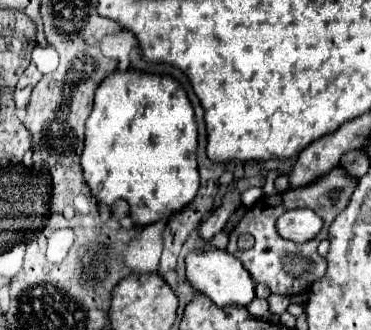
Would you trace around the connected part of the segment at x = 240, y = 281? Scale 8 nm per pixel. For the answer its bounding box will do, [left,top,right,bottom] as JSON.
[185,247,255,309]

